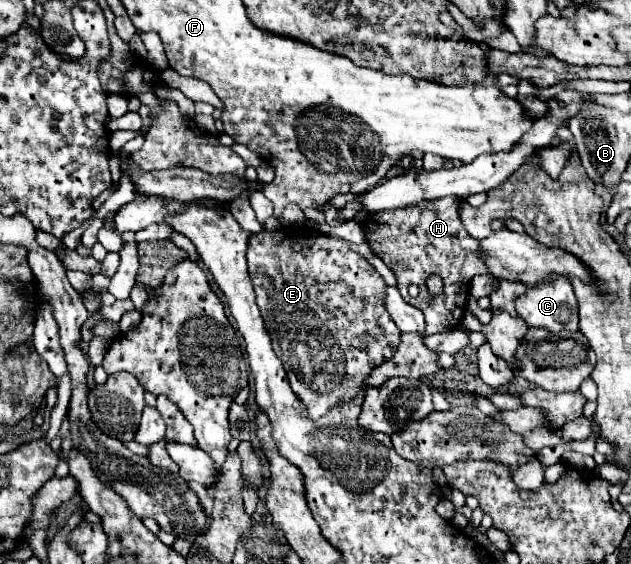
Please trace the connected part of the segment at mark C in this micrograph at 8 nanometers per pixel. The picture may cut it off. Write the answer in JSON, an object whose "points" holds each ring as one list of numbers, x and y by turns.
{"points":[[553,275,551,281,539,281,539,285,533,285,527,289,517,301,515,301,517,313,527,321,531,327,545,327,553,335,559,335,561,331,577,331,579,329,579,315,577,315,577,297,573,293,573,287,567,277]]}

